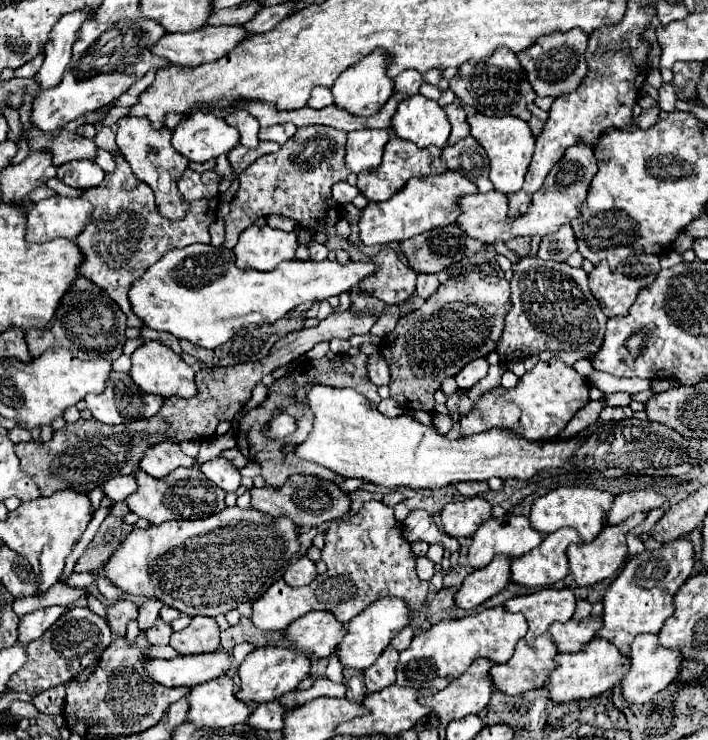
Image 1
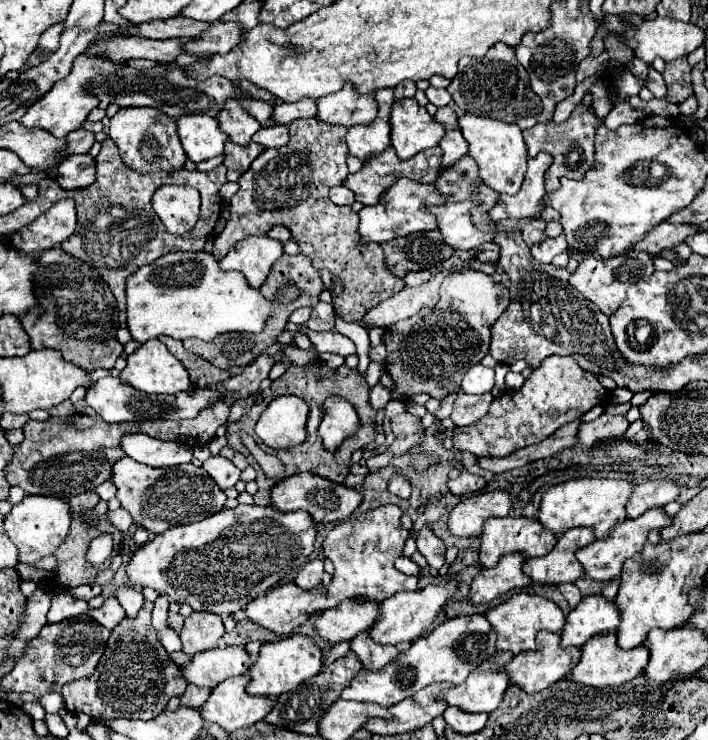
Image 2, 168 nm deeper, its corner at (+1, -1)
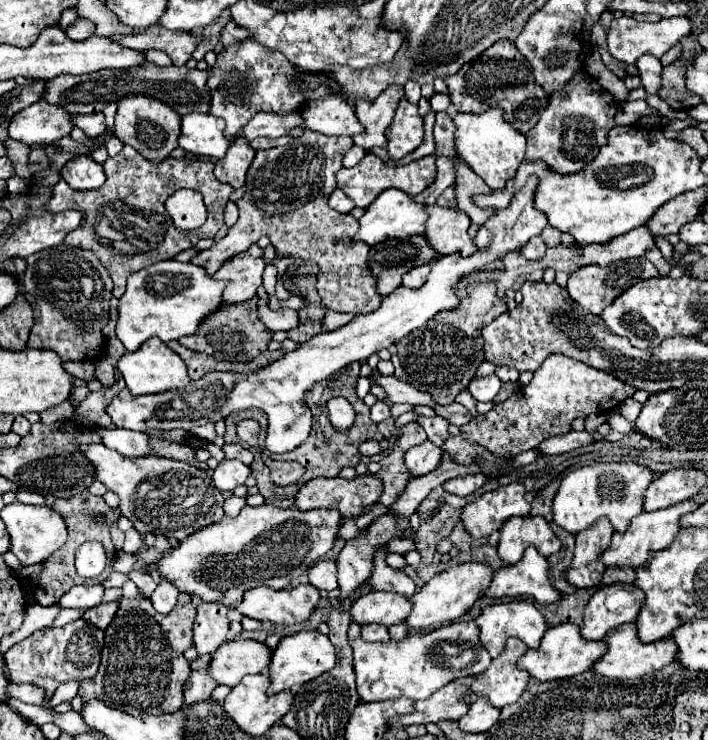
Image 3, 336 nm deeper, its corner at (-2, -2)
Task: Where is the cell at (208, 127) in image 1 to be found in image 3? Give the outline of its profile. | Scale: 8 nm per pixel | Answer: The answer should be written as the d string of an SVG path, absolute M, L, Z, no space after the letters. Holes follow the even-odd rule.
M186 114L182 116L182 134L178 138L180 148L192 154L222 158L230 146L224 138L224 120L212 114Z

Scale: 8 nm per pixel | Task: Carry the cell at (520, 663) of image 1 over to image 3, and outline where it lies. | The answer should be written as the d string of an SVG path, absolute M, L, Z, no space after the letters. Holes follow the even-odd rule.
M558 624L554 628L548 628L548 632L544 634L540 648L538 650L528 650L518 666L524 668L532 678L540 680L540 682L548 682L548 680L560 680L560 678L572 678L576 674L582 674L586 670L590 670L602 656L604 656L606 642L598 640L598 642L590 642L584 640L580 634L580 626L576 624Z

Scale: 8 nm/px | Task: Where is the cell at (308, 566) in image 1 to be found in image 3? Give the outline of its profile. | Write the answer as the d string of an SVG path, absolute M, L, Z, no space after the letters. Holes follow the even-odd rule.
M320 560L308 570L310 584L316 586L318 590L334 590L338 586L336 582L336 562L334 560Z

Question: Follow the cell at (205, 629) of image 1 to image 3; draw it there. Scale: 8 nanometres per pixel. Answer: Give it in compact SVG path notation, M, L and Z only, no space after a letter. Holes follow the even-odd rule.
M202 602L194 620L194 648L198 654L214 654L228 634L228 608L218 602Z

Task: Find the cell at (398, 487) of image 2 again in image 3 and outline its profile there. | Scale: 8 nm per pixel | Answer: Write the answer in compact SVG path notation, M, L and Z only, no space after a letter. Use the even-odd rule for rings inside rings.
M426 440L420 446L412 446L404 456L406 456L404 458L406 466L410 468L410 474L422 476L426 472L432 472L440 464L442 450L436 444L432 444L430 440Z

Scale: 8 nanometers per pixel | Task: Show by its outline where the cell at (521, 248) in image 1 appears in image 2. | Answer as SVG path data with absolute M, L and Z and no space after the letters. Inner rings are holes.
M533 221L533 223L529 223L527 227L523 227L521 233L523 233L525 243L527 243L529 247L533 247L533 245L537 245L539 241L543 241L543 239L545 239L543 229L545 229L545 221Z

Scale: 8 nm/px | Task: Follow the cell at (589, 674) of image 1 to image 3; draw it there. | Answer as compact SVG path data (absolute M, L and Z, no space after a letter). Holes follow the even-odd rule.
M634 622L610 630L610 634L606 636L606 642L608 642L608 652L600 658L600 662L594 664L594 670L606 678L618 678L618 680L640 678L640 676L658 672L660 668L664 668L666 664L676 660L676 642L672 642L672 636L662 638L660 642L644 644L644 642L640 642L640 638L636 638Z

